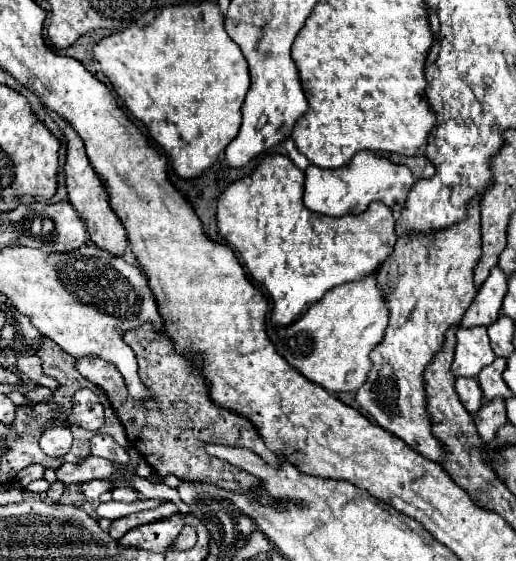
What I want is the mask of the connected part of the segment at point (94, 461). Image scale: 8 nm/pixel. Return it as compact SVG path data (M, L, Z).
M87 457L81 463L73 465L73 463L63 463L57 469L57 479L63 481L65 485L69 483L85 483L85 481L93 481L93 479L119 479L123 477L121 469L115 469L111 461L103 459L103 457Z

